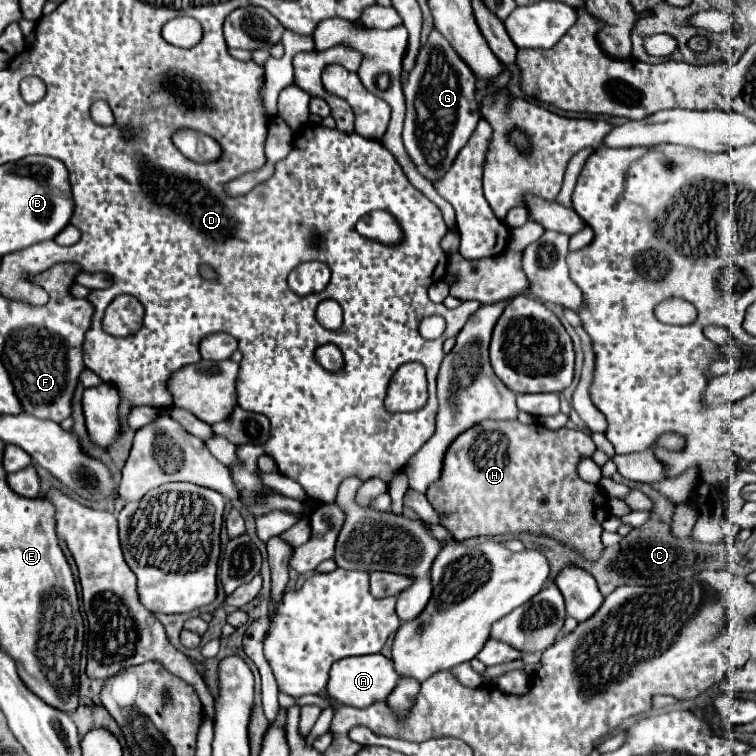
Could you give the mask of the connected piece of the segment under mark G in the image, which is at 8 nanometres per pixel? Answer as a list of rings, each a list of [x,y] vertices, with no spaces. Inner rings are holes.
[[[436,27],[432,29],[428,41],[420,47],[416,65],[404,85],[404,95],[404,147],[418,171],[426,179],[434,181],[450,169],[456,153],[462,149],[462,145],[466,145],[480,121],[476,103],[476,75]]]

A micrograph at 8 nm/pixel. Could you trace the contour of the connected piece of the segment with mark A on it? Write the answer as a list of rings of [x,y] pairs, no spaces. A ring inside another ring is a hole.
[[[360,655],[360,657],[346,657],[332,665],[330,681],[326,685],[326,695],[342,705],[350,707],[368,707],[376,701],[384,701],[394,685],[398,683],[398,673],[394,673],[394,665],[388,657],[376,655]]]

